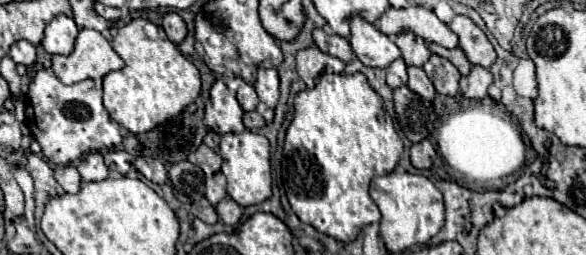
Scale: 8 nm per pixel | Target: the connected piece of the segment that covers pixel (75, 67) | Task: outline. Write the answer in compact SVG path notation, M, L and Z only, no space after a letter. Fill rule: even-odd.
M80 29L74 53L52 55L52 71L64 85L74 85L84 79L102 79L106 73L122 69L124 61L112 49L110 41L94 31Z

